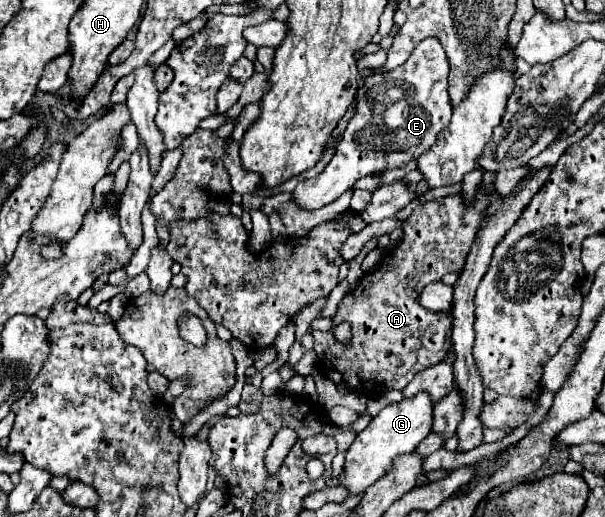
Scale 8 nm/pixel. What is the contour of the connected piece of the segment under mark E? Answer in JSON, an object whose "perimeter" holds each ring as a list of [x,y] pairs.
{"perimeter":[[[425,38],[405,64],[391,72],[377,72],[363,78],[363,86],[357,90],[355,98],[355,116],[349,120],[331,162],[313,180],[297,184],[293,192],[295,202],[305,210],[321,208],[351,190],[359,178],[401,168],[429,150],[437,134],[447,130],[451,122],[453,108],[447,94],[447,76],[449,62],[443,46],[437,38]]]}

